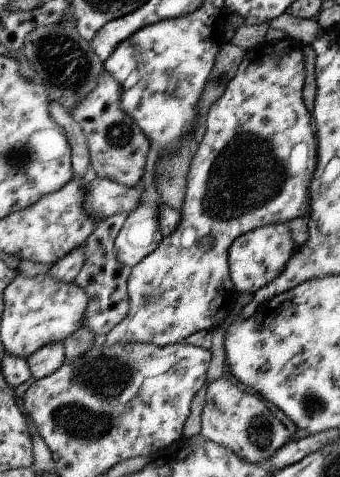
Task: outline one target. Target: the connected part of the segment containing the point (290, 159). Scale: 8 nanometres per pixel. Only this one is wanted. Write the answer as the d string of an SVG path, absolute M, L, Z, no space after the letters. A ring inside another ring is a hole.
M287 36L281 40L264 40L245 51L235 77L227 84L222 97L208 111L208 118L202 132L201 141L194 153L194 158L186 177L186 194L181 209L180 225L172 234L164 236L160 246L153 253L150 253L147 258L132 267L128 277L130 308L127 317L113 327L105 337L100 338L99 342L107 344L109 347L131 342L168 346L185 341L189 335L196 331L201 331L202 329L211 331L219 327L233 311L233 307L235 307L239 299L241 299L230 278L229 271L228 249L233 240L255 228L269 225L269 223L287 223L295 219L295 217L304 217L305 209L309 207L307 187L309 187L311 177L315 177L318 151L317 141L315 141L315 135L313 135L311 123L309 123L311 115L309 115L309 111L303 102L303 87L305 87L305 65L303 65L303 61L305 61L305 57L299 46L300 43Z

